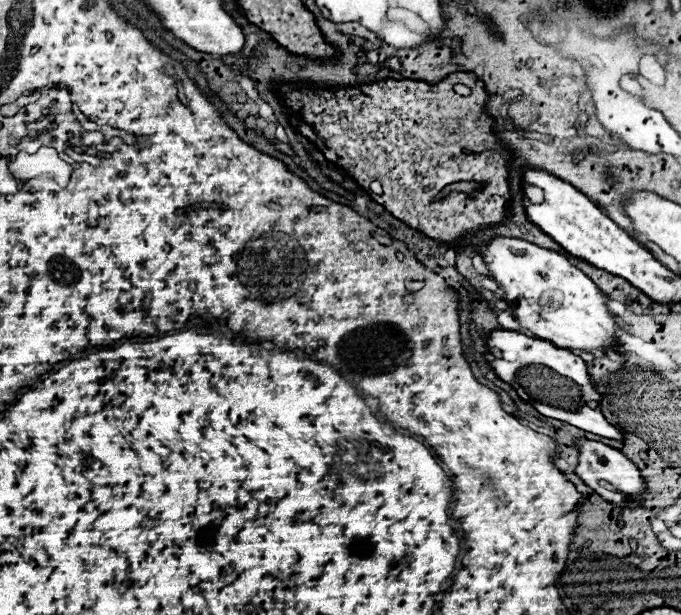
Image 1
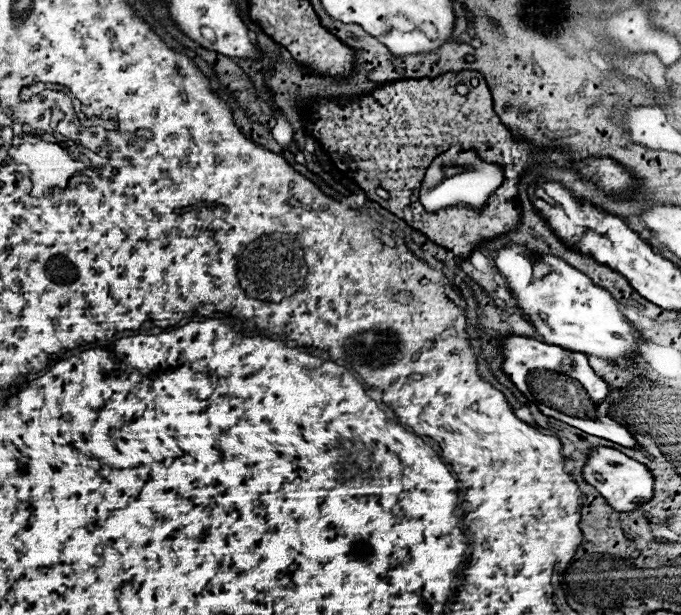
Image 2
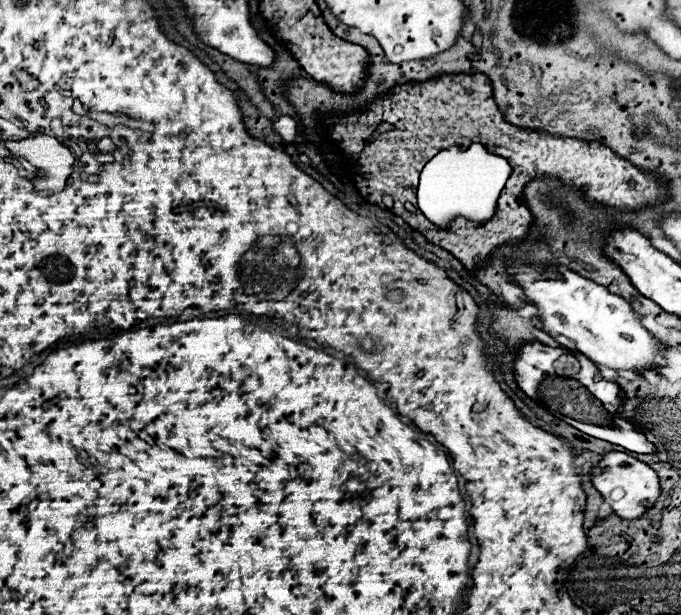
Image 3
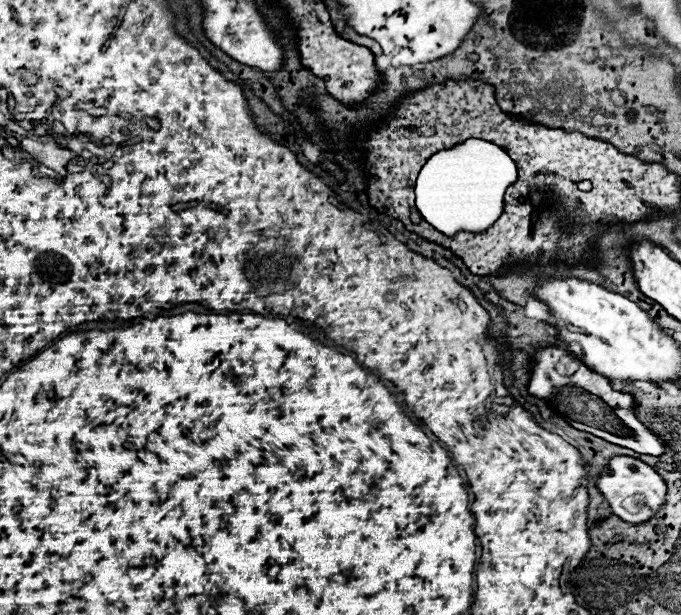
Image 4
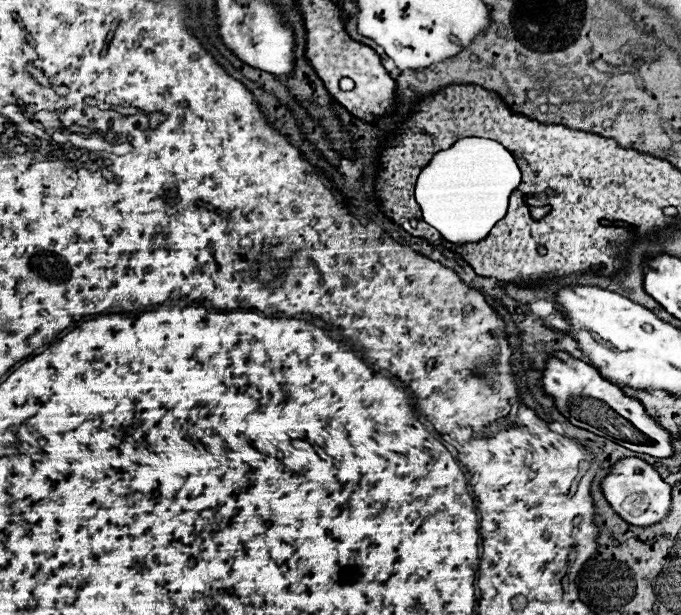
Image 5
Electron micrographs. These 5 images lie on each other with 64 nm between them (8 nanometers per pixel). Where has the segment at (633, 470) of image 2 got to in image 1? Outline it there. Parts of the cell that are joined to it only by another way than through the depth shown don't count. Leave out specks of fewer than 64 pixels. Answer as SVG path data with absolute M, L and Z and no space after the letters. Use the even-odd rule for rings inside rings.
M586 438L578 440L578 446L580 446L580 464L576 468L576 474L584 480L586 486L590 486L606 502L624 508L628 506L628 498L642 496L646 492L646 482L640 474L640 468L632 460L628 460L620 450Z

